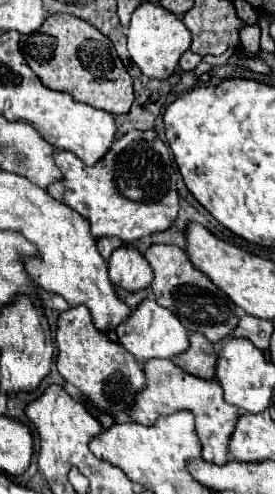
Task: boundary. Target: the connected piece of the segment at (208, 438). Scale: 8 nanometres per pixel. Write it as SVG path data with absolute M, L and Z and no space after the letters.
M151 359L143 367L147 385L139 393L135 405L131 407L131 419L141 425L153 425L159 417L171 415L177 411L191 411L195 415L195 433L203 443L203 459L215 465L225 465L229 461L229 439L235 429L235 421L241 411L223 399L223 389L217 391L217 381L193 377L173 365L169 359Z

